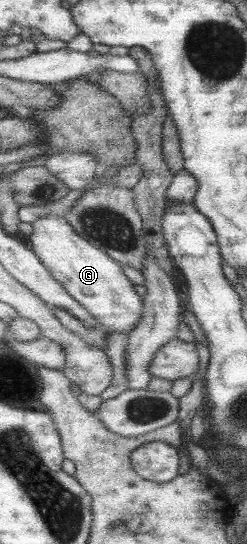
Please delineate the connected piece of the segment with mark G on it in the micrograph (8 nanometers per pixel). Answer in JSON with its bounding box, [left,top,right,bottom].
[26,215,144,333]

